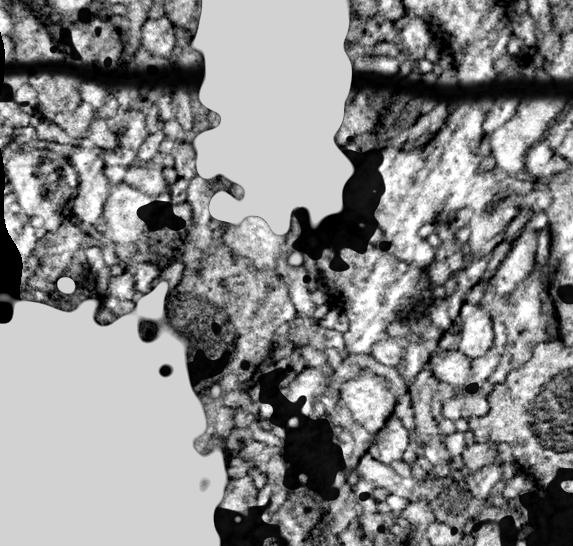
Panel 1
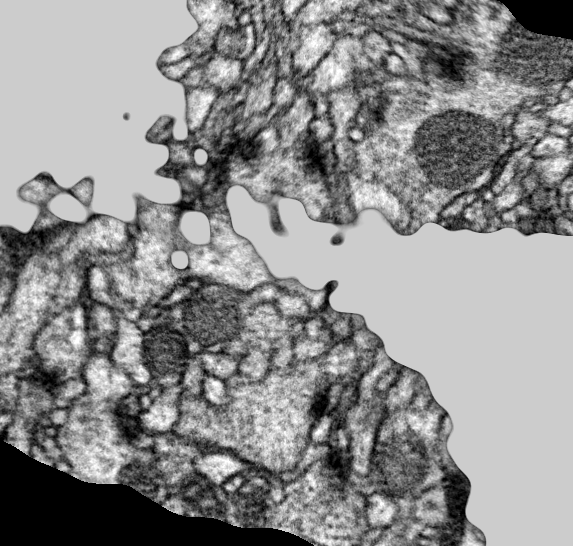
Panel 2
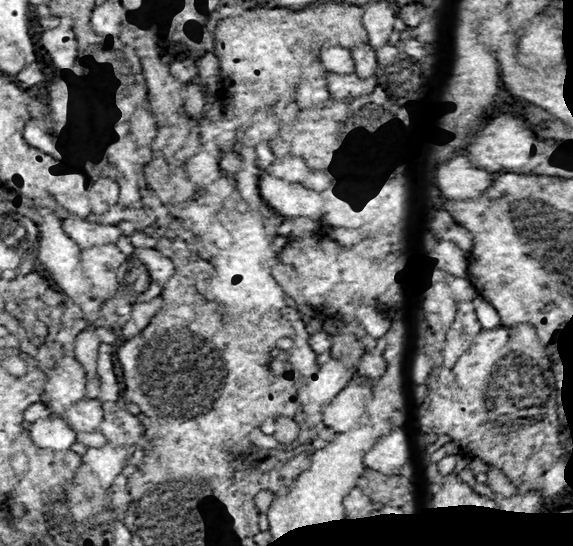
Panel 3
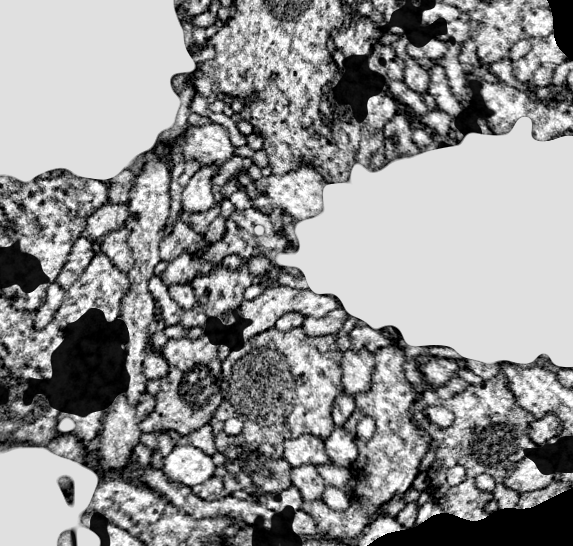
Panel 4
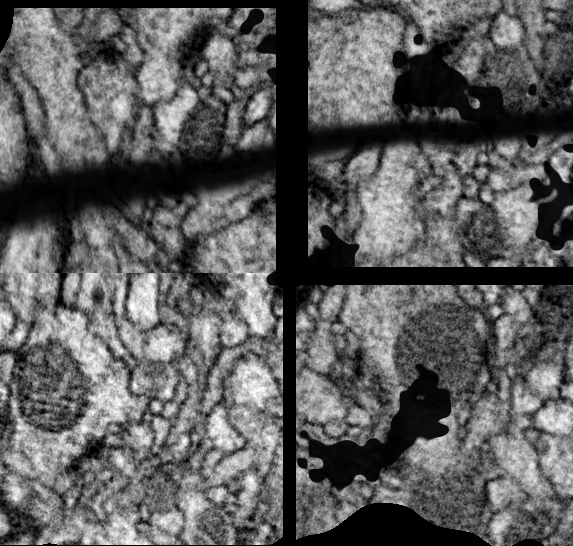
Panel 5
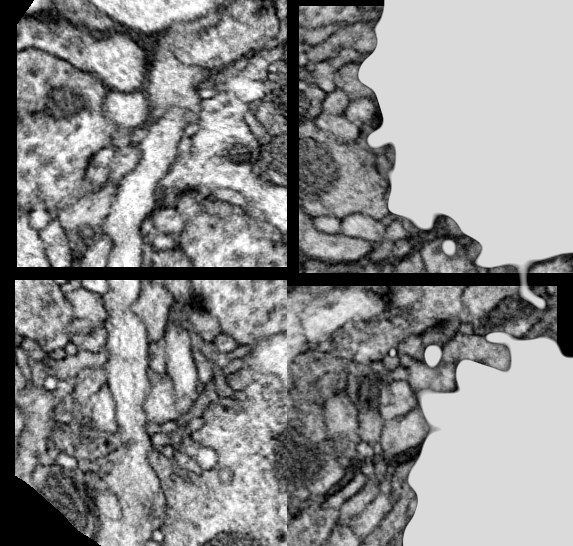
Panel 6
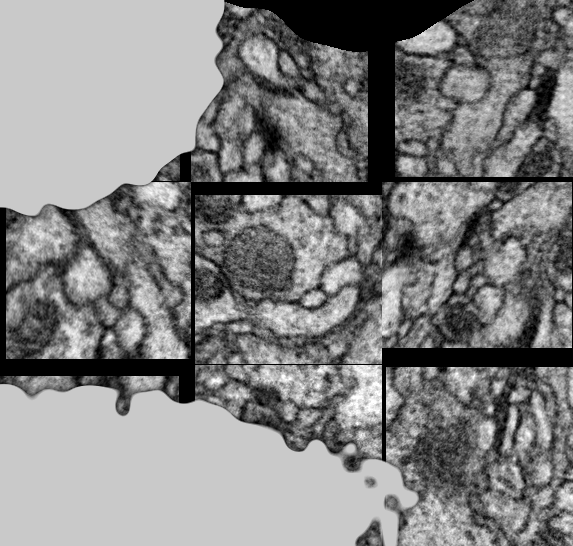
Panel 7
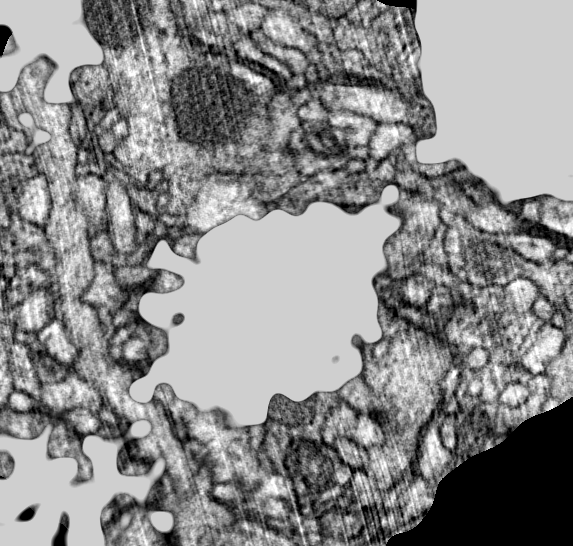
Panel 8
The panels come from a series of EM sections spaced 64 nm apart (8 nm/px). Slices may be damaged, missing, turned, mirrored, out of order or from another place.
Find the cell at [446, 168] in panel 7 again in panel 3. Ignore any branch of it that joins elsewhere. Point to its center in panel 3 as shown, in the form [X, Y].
[140, 126]

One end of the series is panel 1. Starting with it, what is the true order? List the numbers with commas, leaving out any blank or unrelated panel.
1, 5, 2, 3, 8, 6, 7, 4

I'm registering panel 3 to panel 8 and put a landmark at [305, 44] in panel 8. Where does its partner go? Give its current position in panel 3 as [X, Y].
[67, 356]

